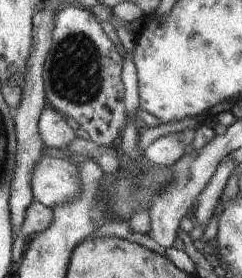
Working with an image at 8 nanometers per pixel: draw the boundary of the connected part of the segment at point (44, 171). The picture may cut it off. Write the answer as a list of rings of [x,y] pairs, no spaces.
[[[42,155],[32,168],[30,185],[34,200],[46,207],[75,200],[80,195],[77,165],[71,159]]]

